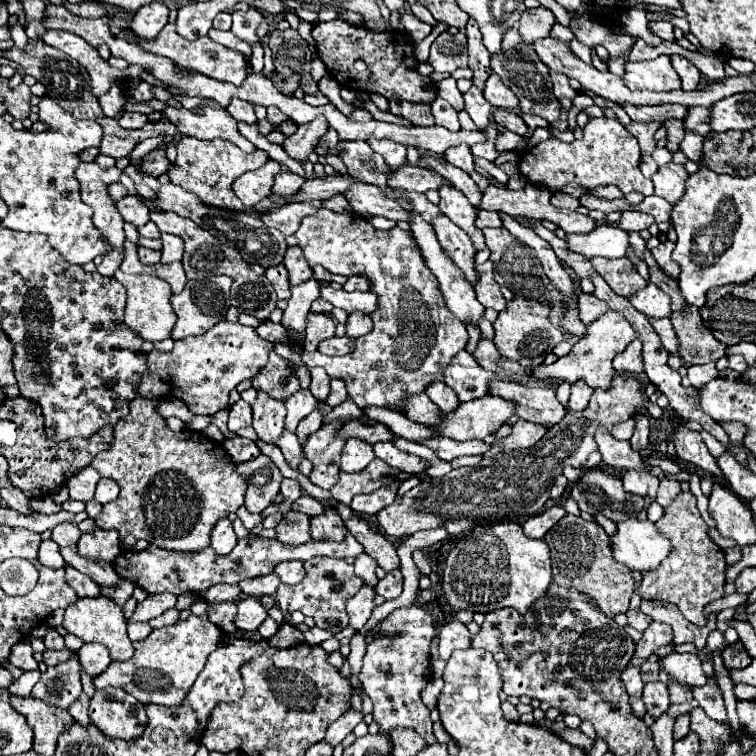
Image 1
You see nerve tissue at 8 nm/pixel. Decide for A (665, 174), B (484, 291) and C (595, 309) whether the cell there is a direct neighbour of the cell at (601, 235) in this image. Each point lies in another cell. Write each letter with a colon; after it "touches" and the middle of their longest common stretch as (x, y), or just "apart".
A: apart
B: apart
C: apart

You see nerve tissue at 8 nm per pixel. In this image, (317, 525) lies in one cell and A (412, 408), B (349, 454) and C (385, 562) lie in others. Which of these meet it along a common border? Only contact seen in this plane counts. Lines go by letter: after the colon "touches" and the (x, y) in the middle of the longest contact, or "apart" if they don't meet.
A: apart
B: apart
C: touches (346, 527)

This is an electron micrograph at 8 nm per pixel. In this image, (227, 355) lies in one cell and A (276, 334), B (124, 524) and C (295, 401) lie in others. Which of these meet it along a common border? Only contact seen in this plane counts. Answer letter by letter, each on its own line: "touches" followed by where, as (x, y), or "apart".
A: touches (261, 337)
B: touches (147, 396)
C: apart

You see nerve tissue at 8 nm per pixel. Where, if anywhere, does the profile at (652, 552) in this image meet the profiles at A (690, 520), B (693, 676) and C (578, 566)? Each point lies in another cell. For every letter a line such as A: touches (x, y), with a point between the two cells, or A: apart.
A: touches (667, 554)
B: apart
C: touches (616, 559)

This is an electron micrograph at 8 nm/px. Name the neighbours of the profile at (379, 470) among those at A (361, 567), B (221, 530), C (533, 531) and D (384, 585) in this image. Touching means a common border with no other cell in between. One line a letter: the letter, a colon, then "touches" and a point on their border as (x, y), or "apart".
A: apart
B: apart
C: apart
D: apart

